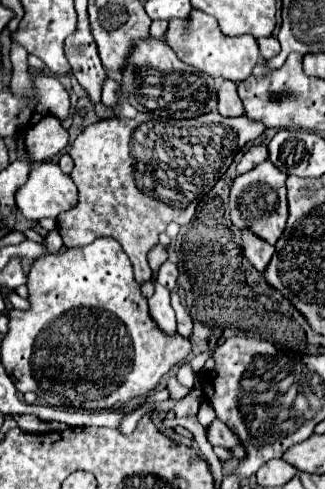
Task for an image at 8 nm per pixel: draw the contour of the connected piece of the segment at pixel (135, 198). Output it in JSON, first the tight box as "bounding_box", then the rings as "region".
{"bounding_box":[57,111,267,285],"region":[[[211,111],[211,113],[201,115],[201,117],[195,117],[195,119],[183,119],[183,121],[177,121],[177,119],[155,119],[155,121],[153,121],[153,119],[149,119],[149,121],[139,121],[139,123],[137,123],[135,119],[119,119],[119,117],[113,117],[113,119],[103,119],[103,121],[97,121],[97,123],[93,123],[93,125],[87,125],[87,127],[79,133],[79,137],[73,141],[71,151],[69,151],[69,155],[71,155],[73,161],[75,161],[75,167],[73,167],[73,171],[71,171],[71,179],[73,179],[75,185],[79,187],[79,203],[77,203],[71,211],[65,211],[65,213],[61,213],[61,215],[57,217],[57,231],[59,231],[59,235],[61,235],[61,239],[63,239],[63,243],[65,243],[65,245],[87,245],[87,243],[95,241],[97,237],[113,237],[115,241],[121,243],[123,251],[125,251],[127,257],[131,259],[131,265],[133,265],[133,271],[135,271],[135,281],[137,281],[139,285],[145,283],[145,281],[149,281],[149,279],[151,279],[151,269],[149,269],[149,263],[147,263],[147,253],[149,253],[149,249],[151,249],[153,245],[157,245],[159,233],[165,231],[165,227],[167,227],[171,221],[177,221],[179,225],[187,225],[187,223],[193,219],[195,209],[197,209],[199,201],[203,199],[203,195],[207,195],[207,193],[213,189],[213,185],[225,175],[225,171],[229,169],[229,165],[231,165],[233,157],[239,153],[239,149],[241,149],[245,143],[257,139],[265,129],[267,129],[267,127],[265,127],[261,121],[253,121],[253,119],[249,119],[249,117],[221,117],[217,111]]]}

